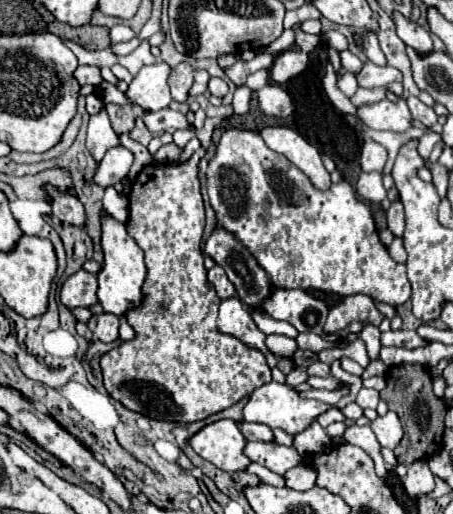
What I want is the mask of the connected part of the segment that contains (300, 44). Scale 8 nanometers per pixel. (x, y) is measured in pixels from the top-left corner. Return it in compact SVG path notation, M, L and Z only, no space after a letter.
M295 24L295 26L293 26L293 30L295 30L295 44L297 44L297 48L299 48L299 50L305 50L305 54L307 54L307 52L311 52L311 50L319 44L319 36L305 34L305 32L299 28L299 24Z

